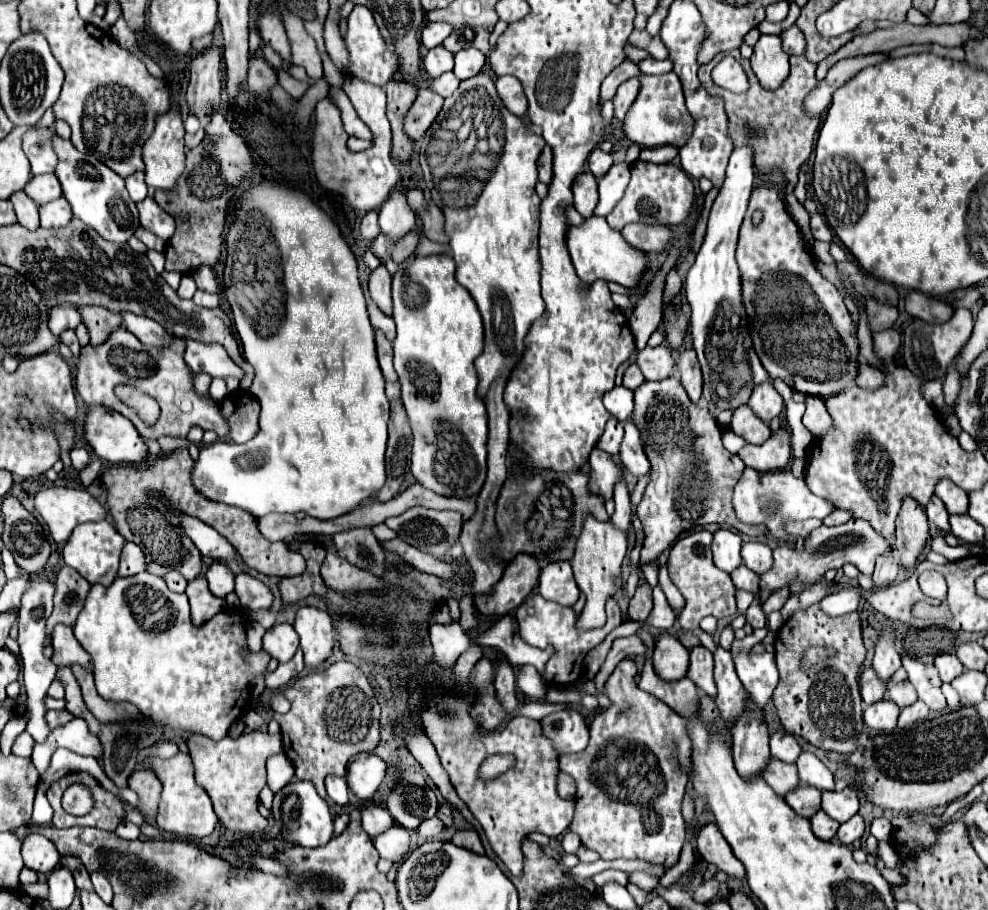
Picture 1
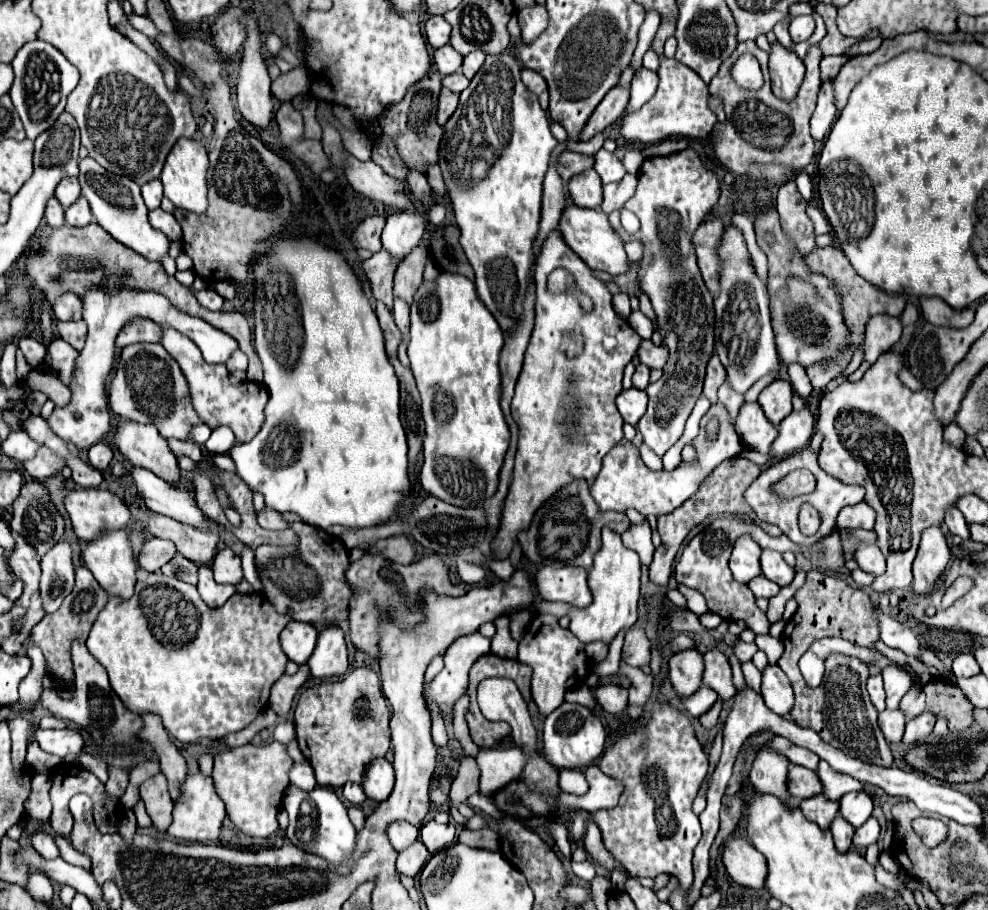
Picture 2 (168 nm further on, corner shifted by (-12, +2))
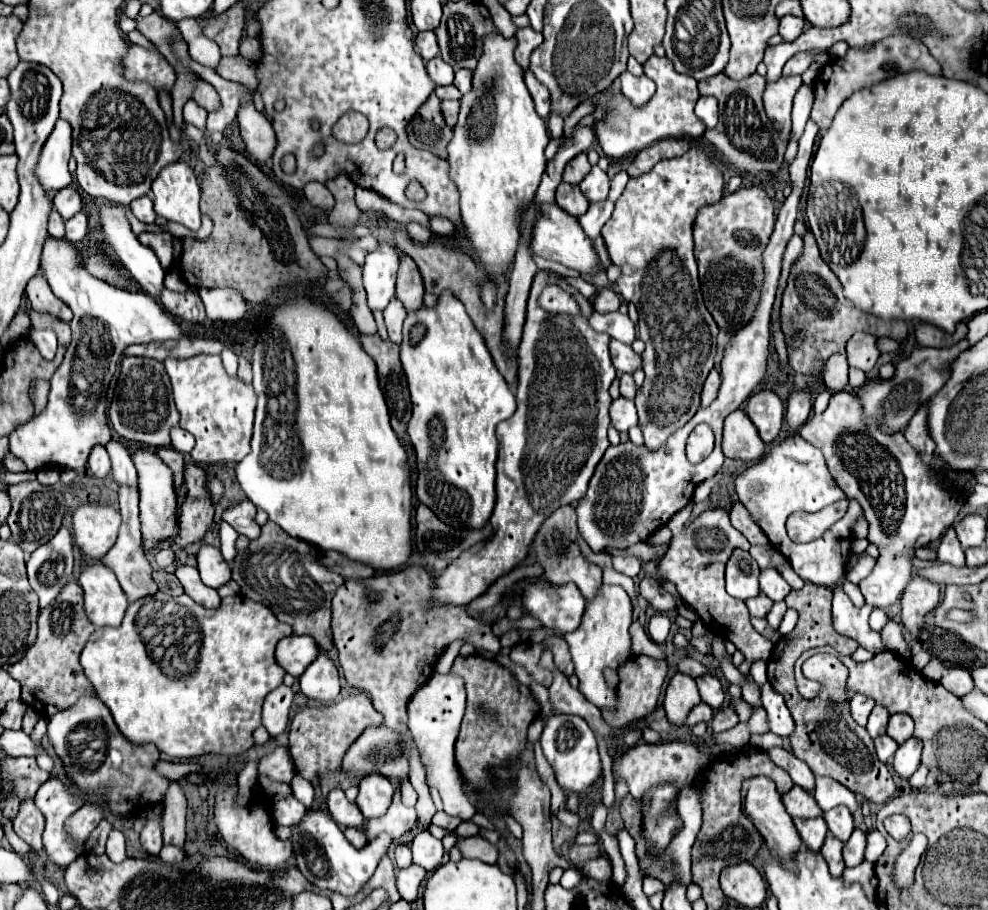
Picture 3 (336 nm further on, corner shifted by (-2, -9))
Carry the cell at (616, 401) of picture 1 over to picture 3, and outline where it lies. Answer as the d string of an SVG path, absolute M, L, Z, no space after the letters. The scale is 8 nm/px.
M618 397L616 401L612 401L610 419L612 419L612 427L620 433L626 433L630 427L636 427L638 425L638 415L636 415L634 401L624 399L624 397Z

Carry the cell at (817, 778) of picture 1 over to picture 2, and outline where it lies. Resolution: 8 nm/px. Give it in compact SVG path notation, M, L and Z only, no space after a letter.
M826 762L826 770L818 770L818 778L824 786L824 796L830 800L840 800L848 792L864 790L862 782L858 782L856 778L852 778L848 774L836 772L828 762Z

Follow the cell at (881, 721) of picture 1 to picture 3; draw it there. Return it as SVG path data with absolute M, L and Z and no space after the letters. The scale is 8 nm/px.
M880 735L878 739L874 739L874 745L876 745L876 753L878 753L878 759L882 763L888 763L898 747L898 743L894 739L890 739L888 735Z

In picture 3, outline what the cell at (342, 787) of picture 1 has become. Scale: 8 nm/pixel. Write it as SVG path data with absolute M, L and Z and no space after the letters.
M334 789L328 795L328 811L340 827L360 827L364 817L356 803L350 803L342 789Z

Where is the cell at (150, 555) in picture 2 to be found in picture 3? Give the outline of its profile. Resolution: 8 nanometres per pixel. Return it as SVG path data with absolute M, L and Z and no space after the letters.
M162 549L162 551L156 551L154 565L160 567L160 569L166 569L166 567L170 567L174 563L174 559L176 559L176 555L174 555L172 549Z

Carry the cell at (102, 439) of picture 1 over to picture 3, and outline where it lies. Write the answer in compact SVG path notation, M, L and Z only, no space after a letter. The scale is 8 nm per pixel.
M138 449L132 453L136 471L138 471L138 487L140 487L140 523L142 523L142 541L144 549L152 549L164 539L170 539L178 531L176 521L176 491L172 483L172 471L158 459L156 451Z

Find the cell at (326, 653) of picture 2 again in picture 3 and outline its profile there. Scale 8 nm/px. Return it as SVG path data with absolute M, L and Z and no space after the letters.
M320 651L318 659L314 659L314 663L310 663L310 667L302 673L302 677L298 681L300 681L300 689L306 697L318 699L322 703L332 703L340 693L338 669L324 651Z

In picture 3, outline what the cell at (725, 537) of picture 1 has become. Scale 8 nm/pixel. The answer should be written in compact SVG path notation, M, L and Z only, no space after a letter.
M736 549L726 565L726 591L738 599L750 599L760 593L758 587L760 567L748 551Z

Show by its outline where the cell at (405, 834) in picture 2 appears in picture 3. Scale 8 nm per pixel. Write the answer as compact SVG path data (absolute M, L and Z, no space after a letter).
M398 845L398 847L394 849L394 857L396 857L396 865L398 865L400 869L412 865L412 853L410 853L410 847L408 847L408 845Z

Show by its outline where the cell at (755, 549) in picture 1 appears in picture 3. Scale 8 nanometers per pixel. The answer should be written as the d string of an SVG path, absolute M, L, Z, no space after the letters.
M772 567L762 569L758 581L760 581L762 593L768 595L772 601L782 601L782 599L790 593L790 589L792 589L792 587L784 581L784 577L782 577L776 569L772 569Z

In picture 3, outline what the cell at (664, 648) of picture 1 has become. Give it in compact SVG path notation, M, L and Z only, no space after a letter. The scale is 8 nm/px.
M678 671L670 679L666 687L666 695L664 695L664 709L670 723L682 727L688 711L698 703L700 703L700 695L696 689L696 681Z

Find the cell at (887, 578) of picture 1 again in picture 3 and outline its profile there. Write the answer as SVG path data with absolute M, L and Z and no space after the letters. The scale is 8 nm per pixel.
M838 391L822 415L814 415L800 435L824 453L826 465L838 487L856 499L870 523L868 541L878 545L880 557L860 591L868 605L890 607L900 599L912 577L912 559L916 549L938 539L960 515L964 499L950 491L932 475L932 467L906 441L904 431L886 433L878 425L868 425L862 415L862 403L856 393Z

